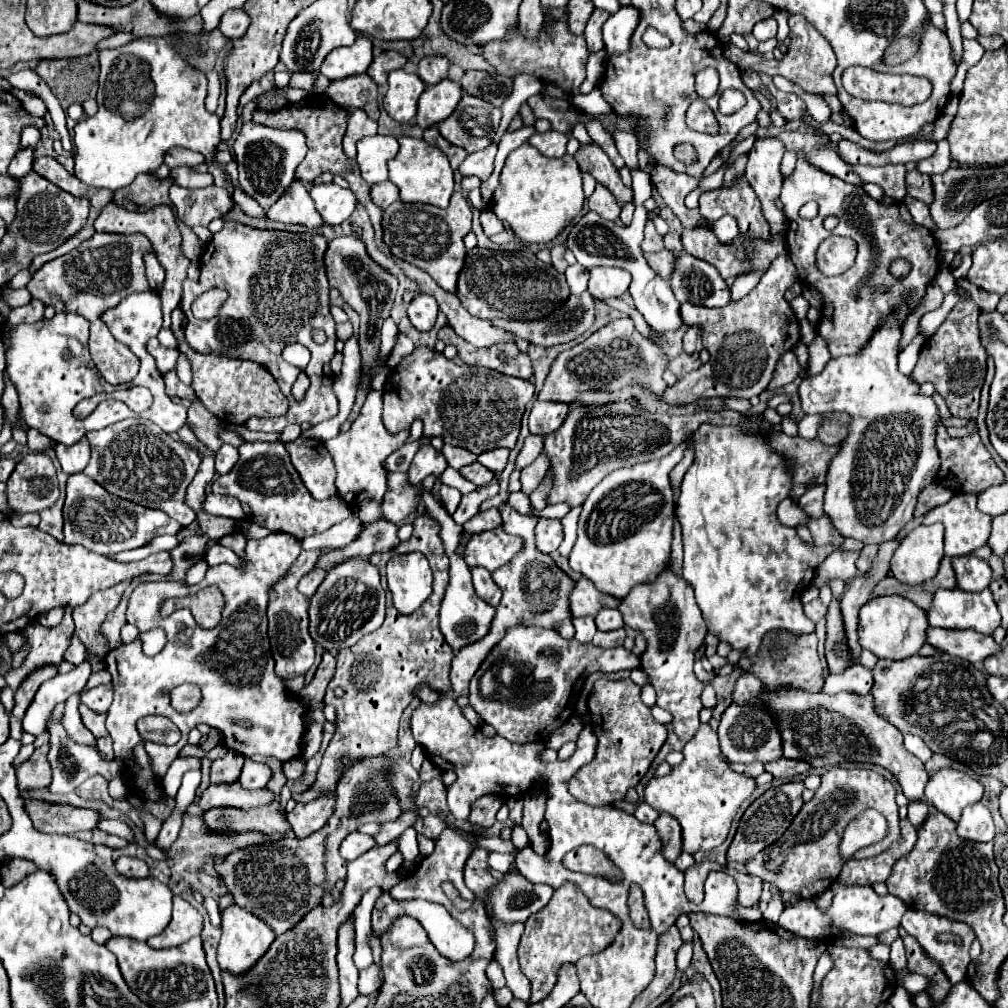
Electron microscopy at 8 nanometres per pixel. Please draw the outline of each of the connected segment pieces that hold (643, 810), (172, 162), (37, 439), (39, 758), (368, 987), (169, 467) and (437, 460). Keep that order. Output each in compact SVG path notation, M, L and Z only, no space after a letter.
M642 802L637 806L634 816L641 816L639 820L641 822L647 822L647 824L654 824L655 820L659 818L659 812L653 809L649 804Z
M173 148L165 156L165 164L169 168L177 168L177 166L197 166L201 162L205 162L203 154L193 152L193 150L187 150L187 148Z
M33 428L27 432L27 438L29 438L27 446L29 446L29 450L33 450L33 452L45 452L47 448L51 448L51 446L55 444L51 438L43 436L41 432L37 432L37 430L33 430Z
M41 746L33 752L33 756L23 762L17 770L17 786L19 790L37 790L43 786L49 786L49 778L51 778L51 770L49 770L49 762L47 762L47 752L49 746Z
M371 964L369 968L359 972L359 994L375 994L381 988L381 976L377 964Z
M127 418L103 430L87 432L87 440L91 444L91 460L83 470L85 476L119 498L165 510L183 526L195 520L195 512L185 504L185 492L199 470L201 456L189 444L171 438L157 424L141 418Z
M425 444L419 448L415 454L409 470L407 470L407 482L411 486L421 486L421 482L427 476L441 476L443 470L447 468L445 458L441 458L441 452L437 452L431 444Z

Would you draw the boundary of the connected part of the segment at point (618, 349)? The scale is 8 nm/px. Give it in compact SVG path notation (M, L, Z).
M629 316L609 322L607 326L593 332L587 340L573 346L571 350L561 352L553 364L551 372L545 378L545 384L539 392L539 400L549 402L563 402L563 404L579 404L579 394L587 390L603 390L603 392L617 392L627 384L639 384L653 394L661 394L667 388L661 374L667 370L667 356L665 352L651 342L649 338L641 336L633 320Z

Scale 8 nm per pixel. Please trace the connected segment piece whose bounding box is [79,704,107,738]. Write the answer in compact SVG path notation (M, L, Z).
M83 704L79 706L79 712L81 712L81 718L85 722L85 726L93 732L95 738L101 738L101 736L107 736L107 728L105 728L105 718L101 718L103 714L95 714L91 712L91 718L89 718L89 708L85 708Z

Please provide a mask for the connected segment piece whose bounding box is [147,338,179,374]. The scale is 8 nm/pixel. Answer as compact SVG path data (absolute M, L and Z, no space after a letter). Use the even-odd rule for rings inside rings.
M151 338L147 342L147 352L155 358L157 368L159 368L161 374L167 374L167 372L175 370L175 364L177 364L177 358L179 358L177 348L165 348L165 346L159 344L157 338Z

